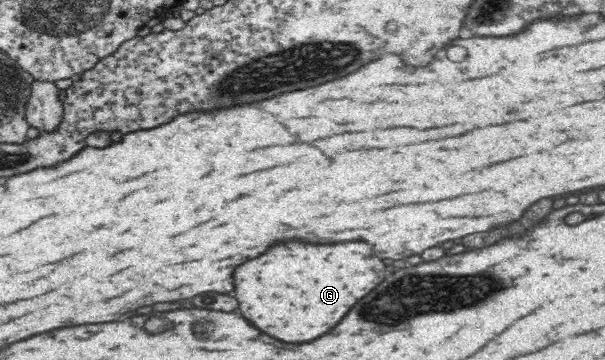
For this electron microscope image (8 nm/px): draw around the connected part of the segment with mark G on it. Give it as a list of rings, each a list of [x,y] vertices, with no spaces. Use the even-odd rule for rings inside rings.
[[[283,240],[269,246],[261,256],[251,258],[235,268],[233,292],[239,302],[239,312],[253,326],[283,342],[307,342],[331,330],[361,296],[369,294],[369,290],[381,282],[383,274],[383,262],[367,242],[349,240],[335,244],[311,244],[301,240]]]

